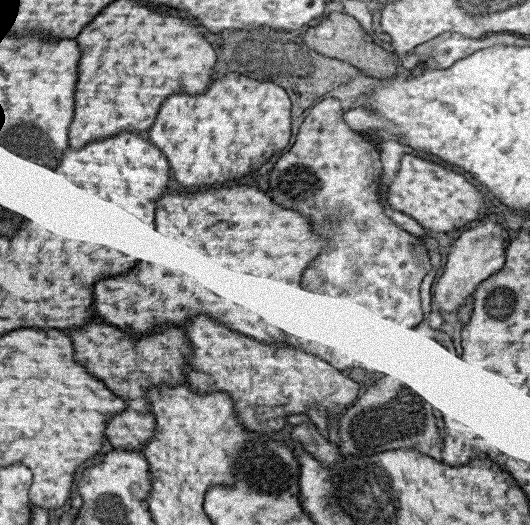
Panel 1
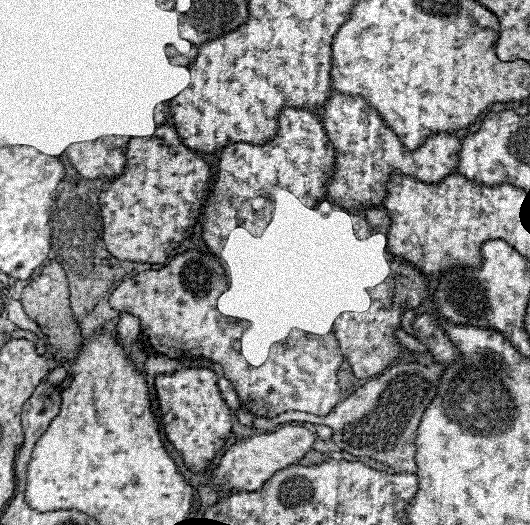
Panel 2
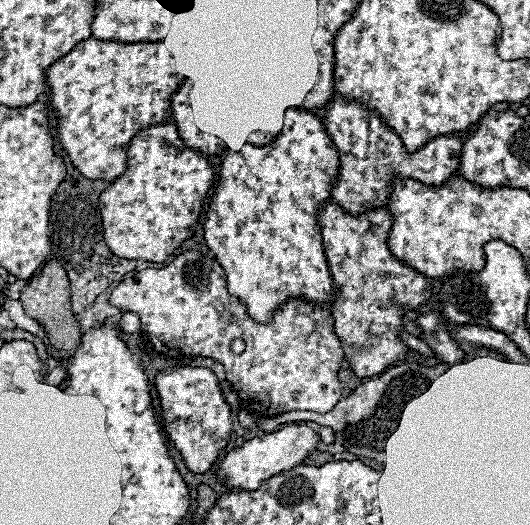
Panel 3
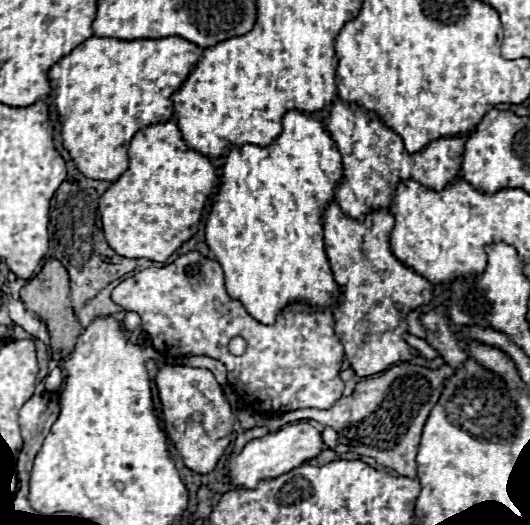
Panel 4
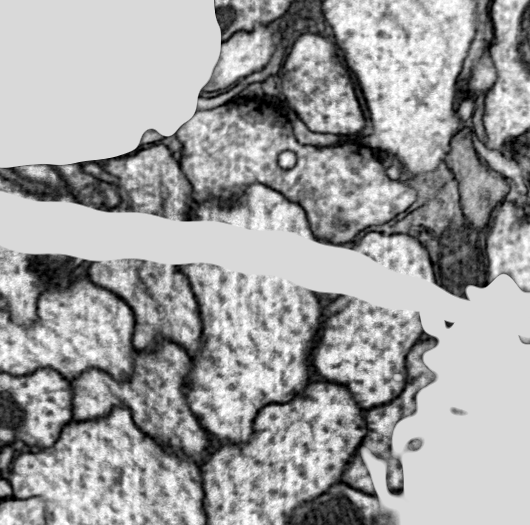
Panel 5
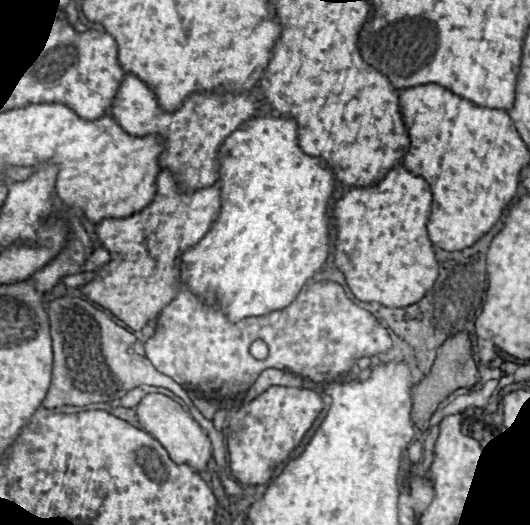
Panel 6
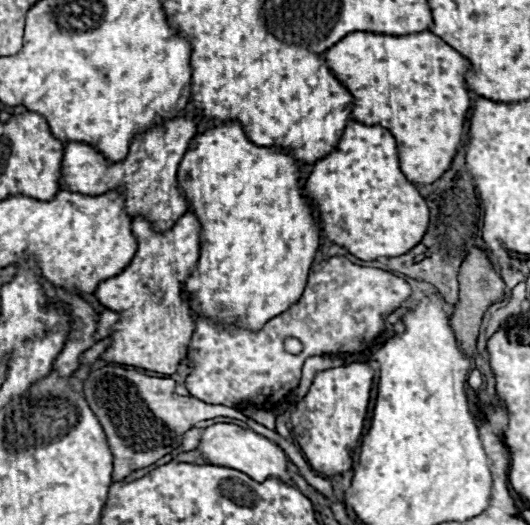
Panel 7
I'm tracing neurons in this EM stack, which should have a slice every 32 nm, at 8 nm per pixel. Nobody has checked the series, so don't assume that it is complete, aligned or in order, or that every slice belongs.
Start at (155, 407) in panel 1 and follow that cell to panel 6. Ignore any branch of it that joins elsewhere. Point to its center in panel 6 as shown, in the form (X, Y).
(104, 171)

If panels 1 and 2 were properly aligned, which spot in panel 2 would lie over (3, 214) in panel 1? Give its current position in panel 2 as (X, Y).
(227, 5)

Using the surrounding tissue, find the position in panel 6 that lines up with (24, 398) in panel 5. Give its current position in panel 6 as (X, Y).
(73, 77)

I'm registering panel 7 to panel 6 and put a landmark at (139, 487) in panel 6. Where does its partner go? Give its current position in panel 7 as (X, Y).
(234, 518)

